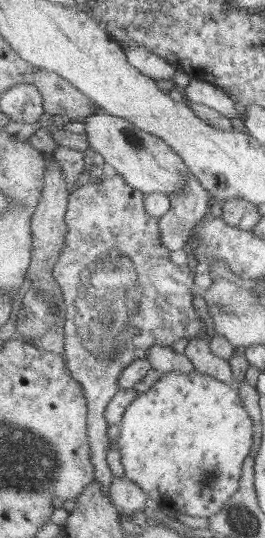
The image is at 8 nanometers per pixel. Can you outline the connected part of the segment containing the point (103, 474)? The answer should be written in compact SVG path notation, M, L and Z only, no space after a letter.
M119 173L115 177L104 176L100 181L96 183L87 183L74 191L70 192L68 198L68 210L66 213L67 226L69 226L69 233L67 233L67 241L65 249L61 254L60 261L56 264L54 270L54 277L61 287L64 295L64 301L66 303L66 309L68 313L68 319L65 323L65 337L62 341L65 341L65 353L62 355L65 357L65 364L75 375L76 380L81 382L84 386L84 392L88 398L88 425L89 425L89 441L92 442L92 461L93 465L96 466L96 480L101 481L101 487L105 489L105 495L111 498L111 485L113 485L113 471L111 471L112 466L107 463L107 453L109 453L110 442L112 441L107 435L107 429L109 429L110 423L108 422L108 417L105 416L110 402L113 397L116 397L117 392L121 390L120 387L120 375L127 369L128 366L133 365L135 360L145 360L148 357L148 350L152 345L165 345L165 347L177 343L179 339L186 339L188 341L195 340L198 335L203 334L203 329L207 327L203 317L197 313L195 309L195 296L193 294L199 293L197 290L197 285L195 285L195 273L190 270L187 265L177 265L173 263L171 259L171 249L169 246L164 244L161 240L163 236L161 229L161 219L158 217L153 217L151 214L147 213L144 201L144 193L141 190L135 189L132 185L128 184L128 181Z

